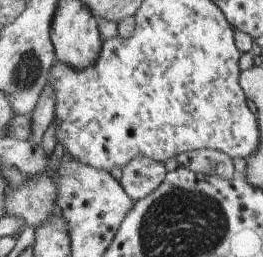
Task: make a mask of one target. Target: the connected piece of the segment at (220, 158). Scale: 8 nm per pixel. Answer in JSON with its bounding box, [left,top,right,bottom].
[176,148,236,180]

